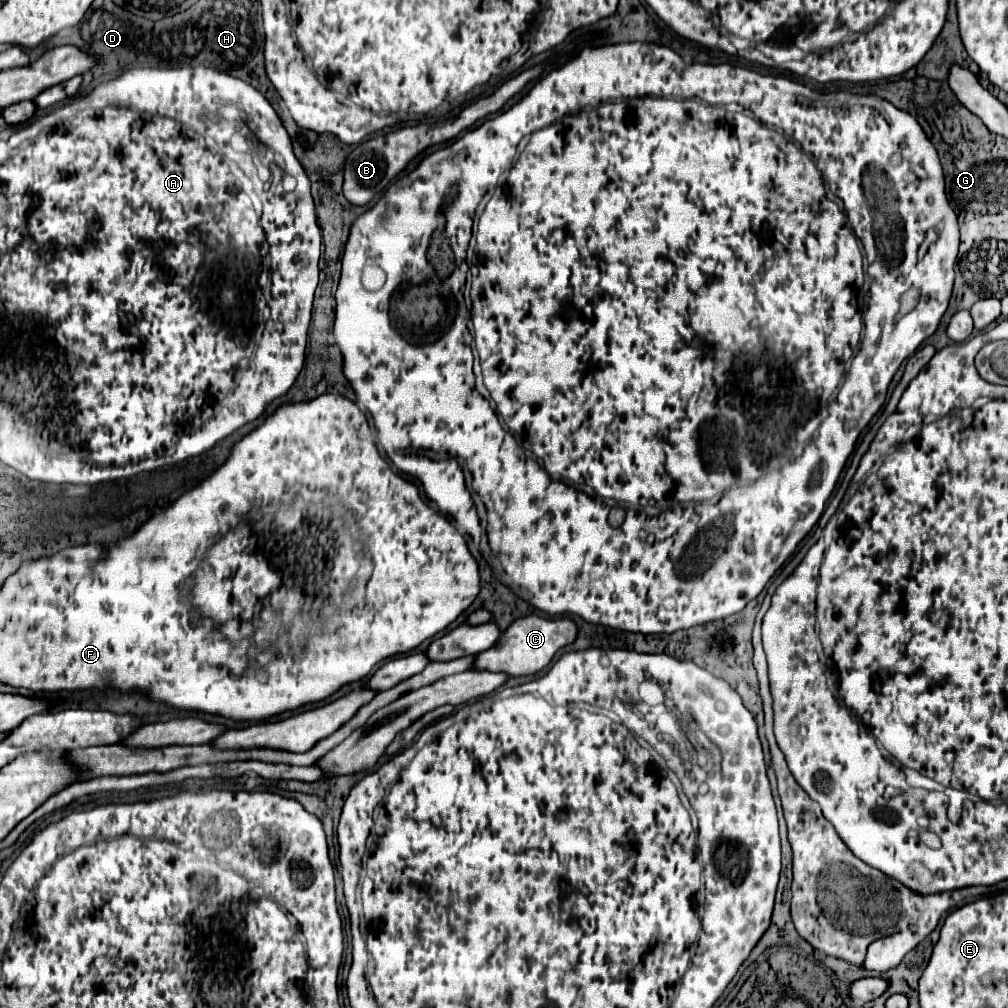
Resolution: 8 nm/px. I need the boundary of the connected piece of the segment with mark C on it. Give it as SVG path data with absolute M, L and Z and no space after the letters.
M525 616L515 620L497 640L497 644L493 648L489 648L487 652L481 652L475 660L475 670L483 668L489 672L505 672L509 676L529 676L529 674L537 674L543 668L549 666L549 662L553 660L553 656L567 644L575 642L577 638L577 626L571 618L557 618L557 620L549 620L543 616Z

